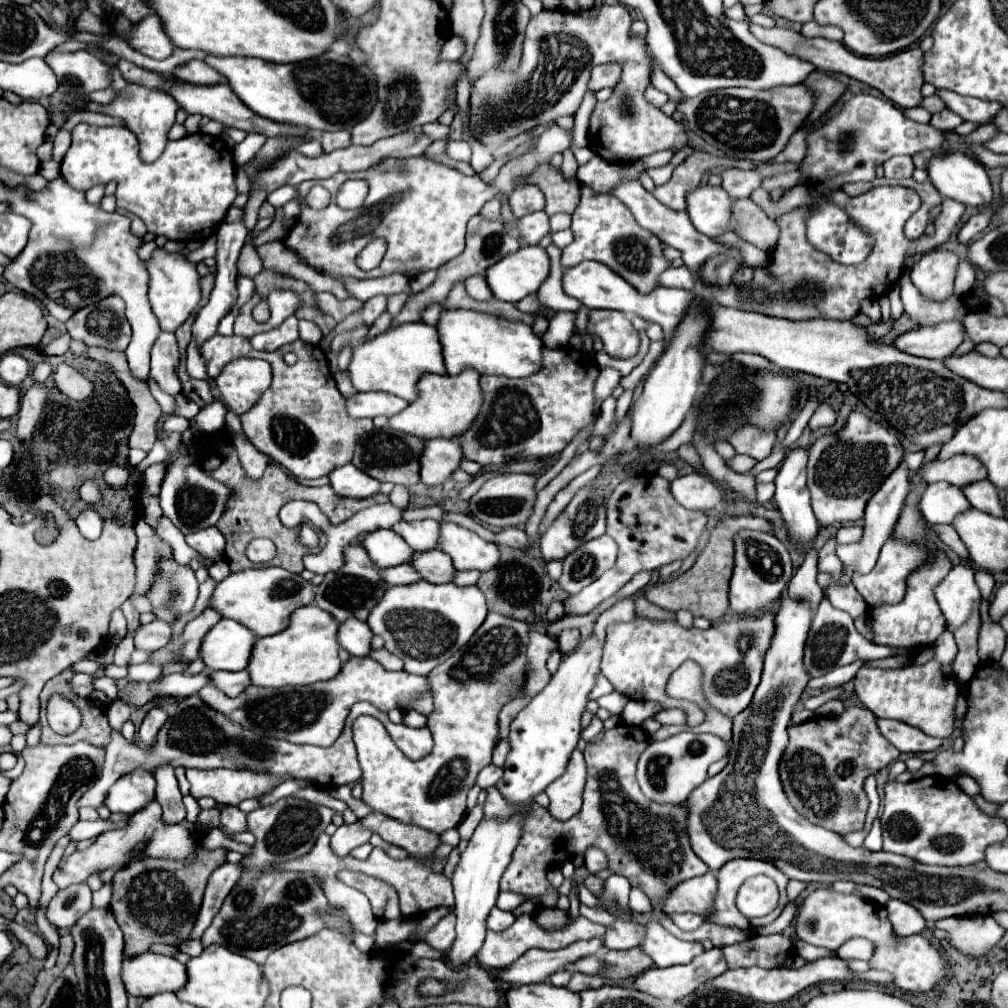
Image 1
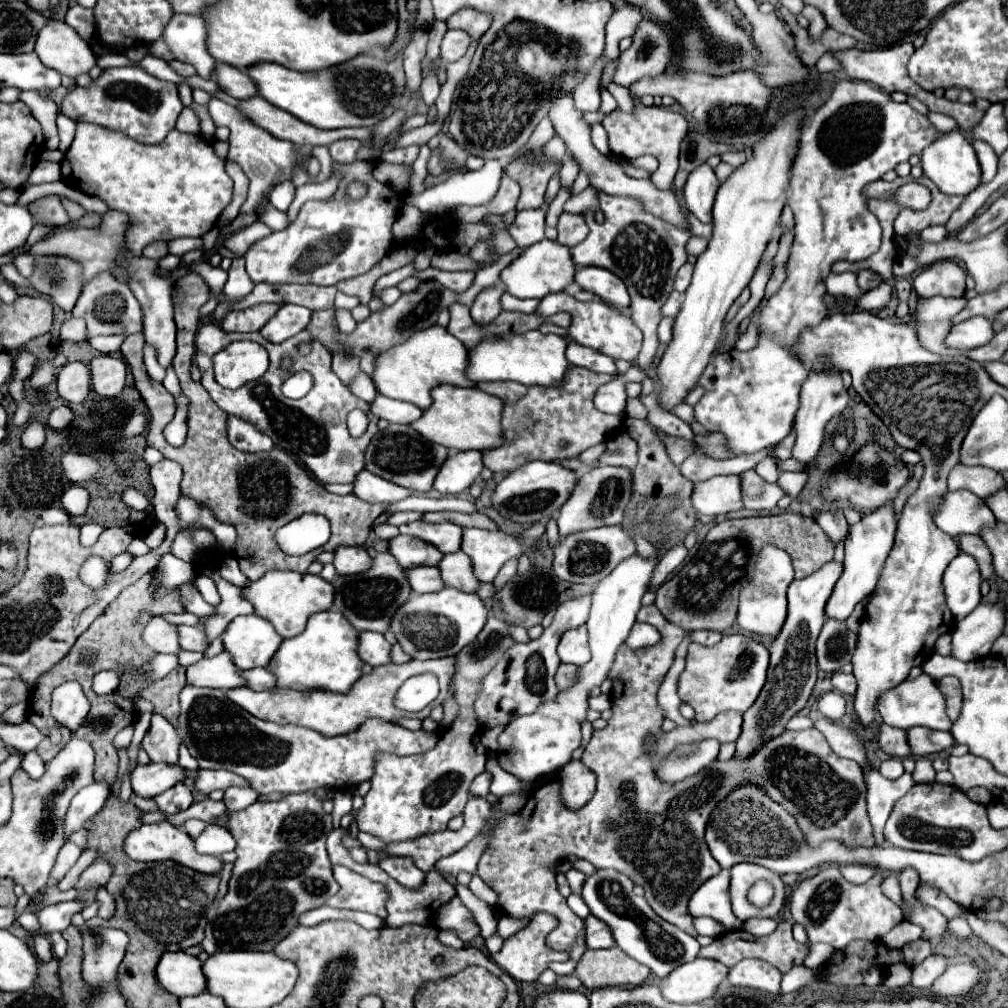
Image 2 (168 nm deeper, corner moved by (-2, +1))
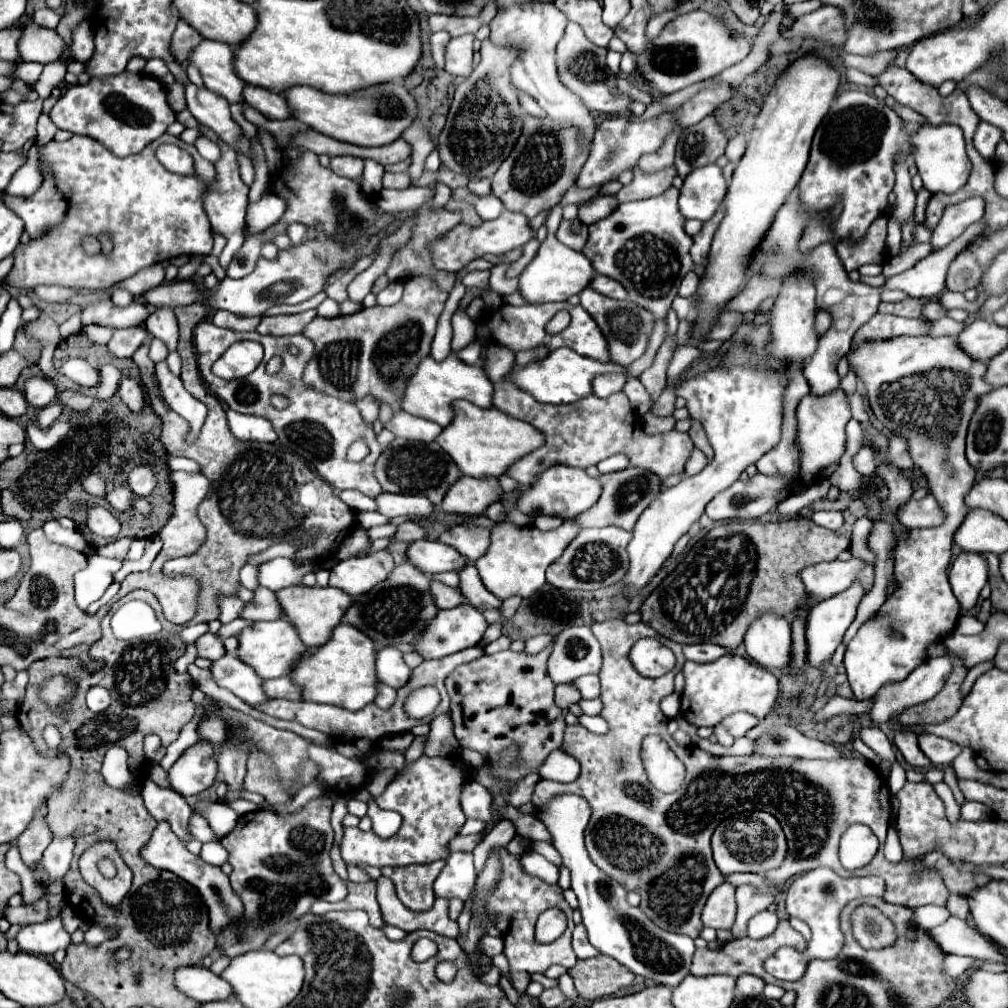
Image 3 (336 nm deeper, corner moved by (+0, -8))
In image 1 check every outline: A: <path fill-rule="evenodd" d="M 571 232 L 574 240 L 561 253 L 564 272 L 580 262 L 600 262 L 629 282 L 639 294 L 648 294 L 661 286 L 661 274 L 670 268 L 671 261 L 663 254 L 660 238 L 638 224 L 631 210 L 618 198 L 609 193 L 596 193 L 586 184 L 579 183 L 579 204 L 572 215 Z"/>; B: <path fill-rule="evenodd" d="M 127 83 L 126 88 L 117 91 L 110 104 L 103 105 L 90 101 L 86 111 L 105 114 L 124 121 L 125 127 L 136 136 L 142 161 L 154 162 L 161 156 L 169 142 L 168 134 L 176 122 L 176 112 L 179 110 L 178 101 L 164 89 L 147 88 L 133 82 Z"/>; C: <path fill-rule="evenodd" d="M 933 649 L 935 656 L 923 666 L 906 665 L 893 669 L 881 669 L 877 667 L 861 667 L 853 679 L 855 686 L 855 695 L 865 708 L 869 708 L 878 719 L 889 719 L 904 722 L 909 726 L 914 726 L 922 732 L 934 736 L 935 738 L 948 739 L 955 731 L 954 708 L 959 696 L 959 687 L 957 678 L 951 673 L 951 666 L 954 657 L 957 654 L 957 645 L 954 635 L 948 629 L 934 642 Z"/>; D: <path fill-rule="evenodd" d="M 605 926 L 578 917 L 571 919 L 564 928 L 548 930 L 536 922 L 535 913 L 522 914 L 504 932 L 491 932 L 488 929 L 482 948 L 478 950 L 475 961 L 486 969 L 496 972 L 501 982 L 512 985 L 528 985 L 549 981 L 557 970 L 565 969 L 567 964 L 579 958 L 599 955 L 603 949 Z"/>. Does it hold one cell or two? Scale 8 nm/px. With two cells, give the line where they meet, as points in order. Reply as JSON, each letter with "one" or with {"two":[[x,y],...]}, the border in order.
{"A":"one","B":"one","C":"one","D":{"two":[[600,939],[577,939],[552,950],[533,947],[497,973]]}}

